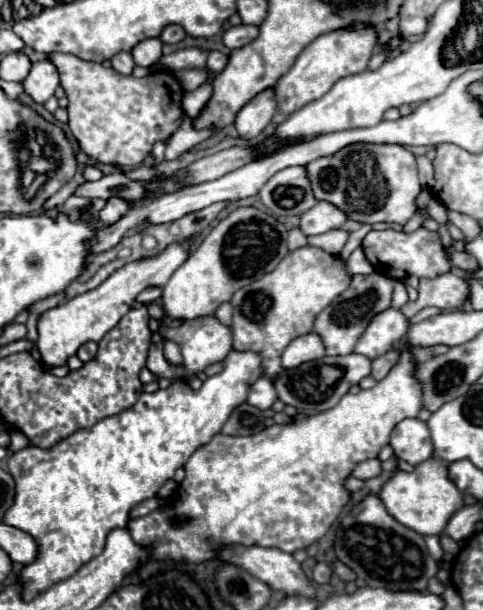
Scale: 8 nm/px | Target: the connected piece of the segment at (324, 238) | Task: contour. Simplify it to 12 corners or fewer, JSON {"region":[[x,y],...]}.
{"region":[[329,230],[319,236],[309,236],[311,246],[339,254],[347,232]]}

